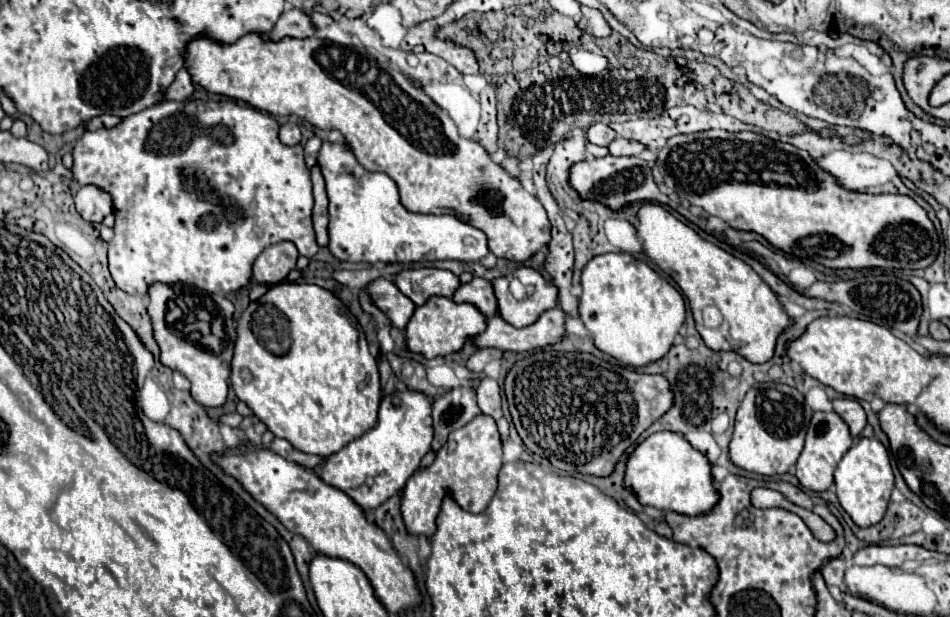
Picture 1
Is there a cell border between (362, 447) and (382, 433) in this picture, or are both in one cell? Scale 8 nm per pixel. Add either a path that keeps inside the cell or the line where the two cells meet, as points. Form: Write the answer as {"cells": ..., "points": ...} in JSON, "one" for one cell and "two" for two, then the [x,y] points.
{"cells":"one","points":[[369,446]]}

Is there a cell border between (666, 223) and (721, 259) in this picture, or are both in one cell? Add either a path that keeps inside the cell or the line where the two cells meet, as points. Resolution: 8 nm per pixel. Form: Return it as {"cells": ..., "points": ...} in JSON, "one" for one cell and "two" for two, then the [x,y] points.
{"cells":"one","points":[[694,246]]}

